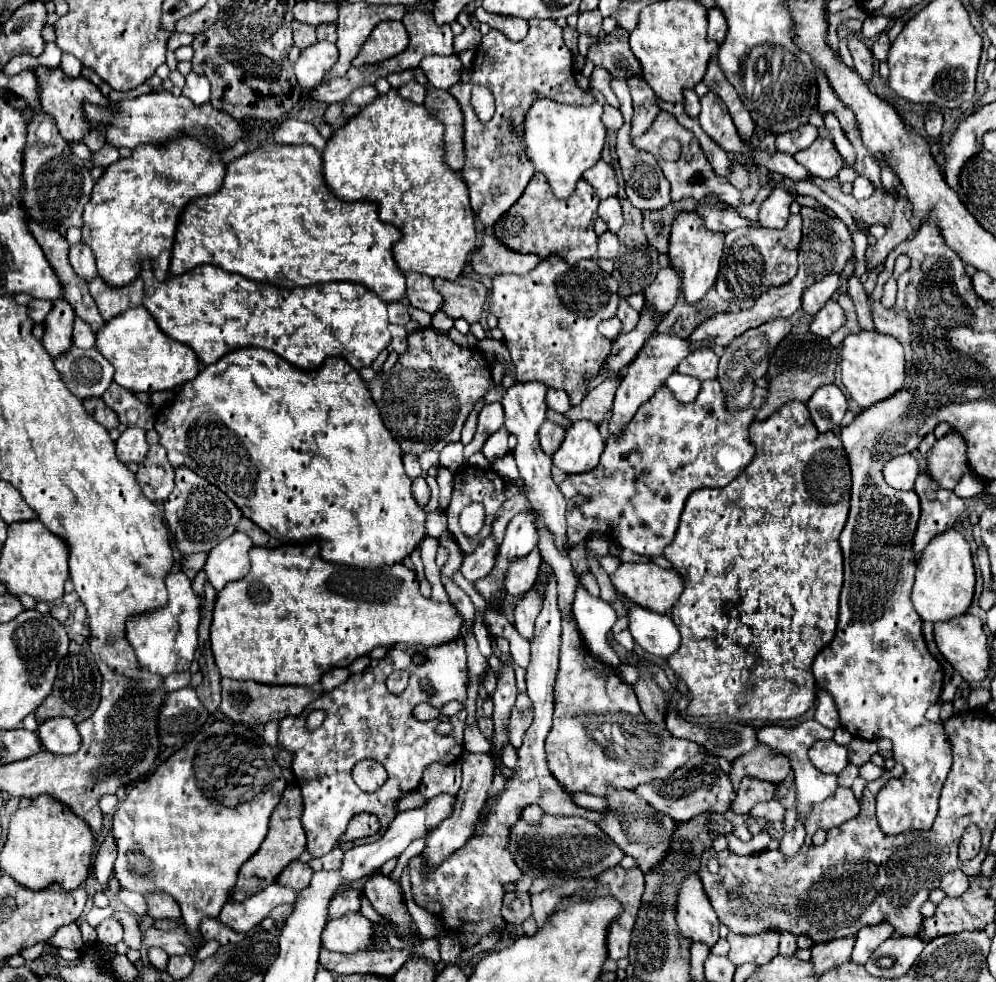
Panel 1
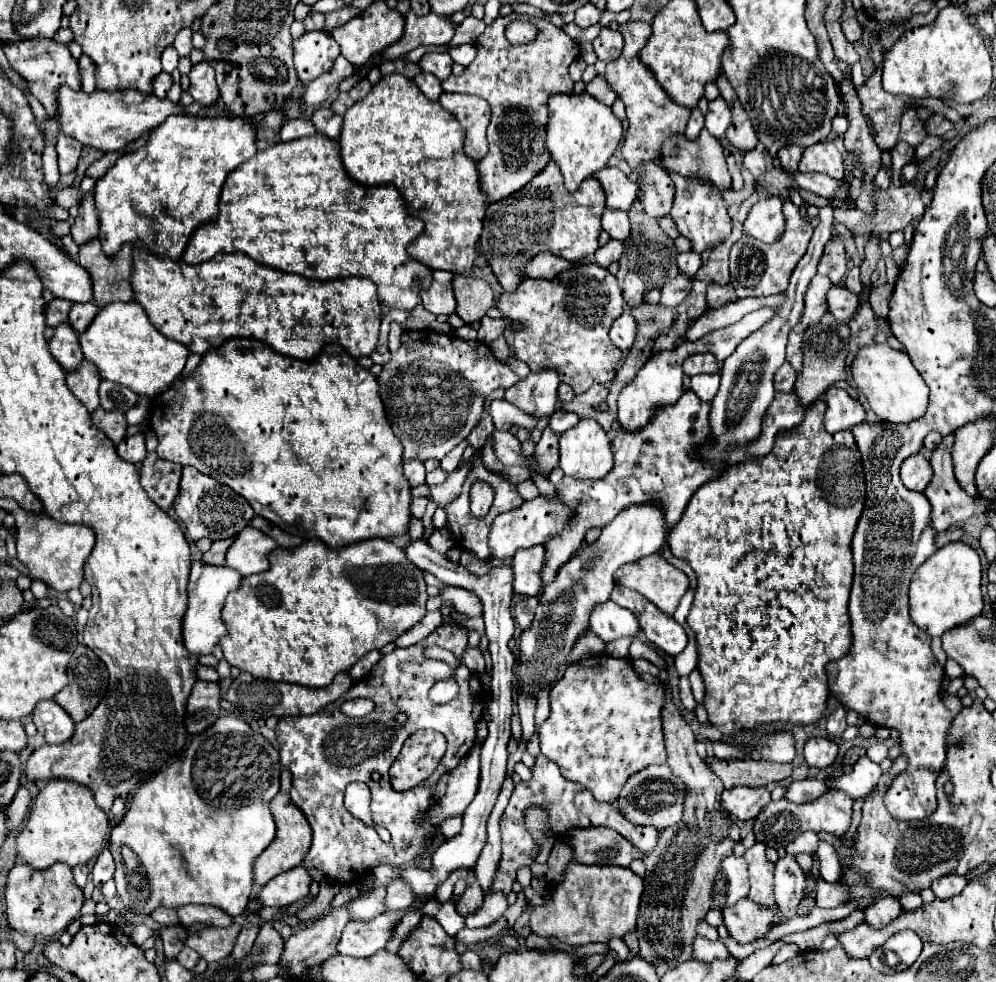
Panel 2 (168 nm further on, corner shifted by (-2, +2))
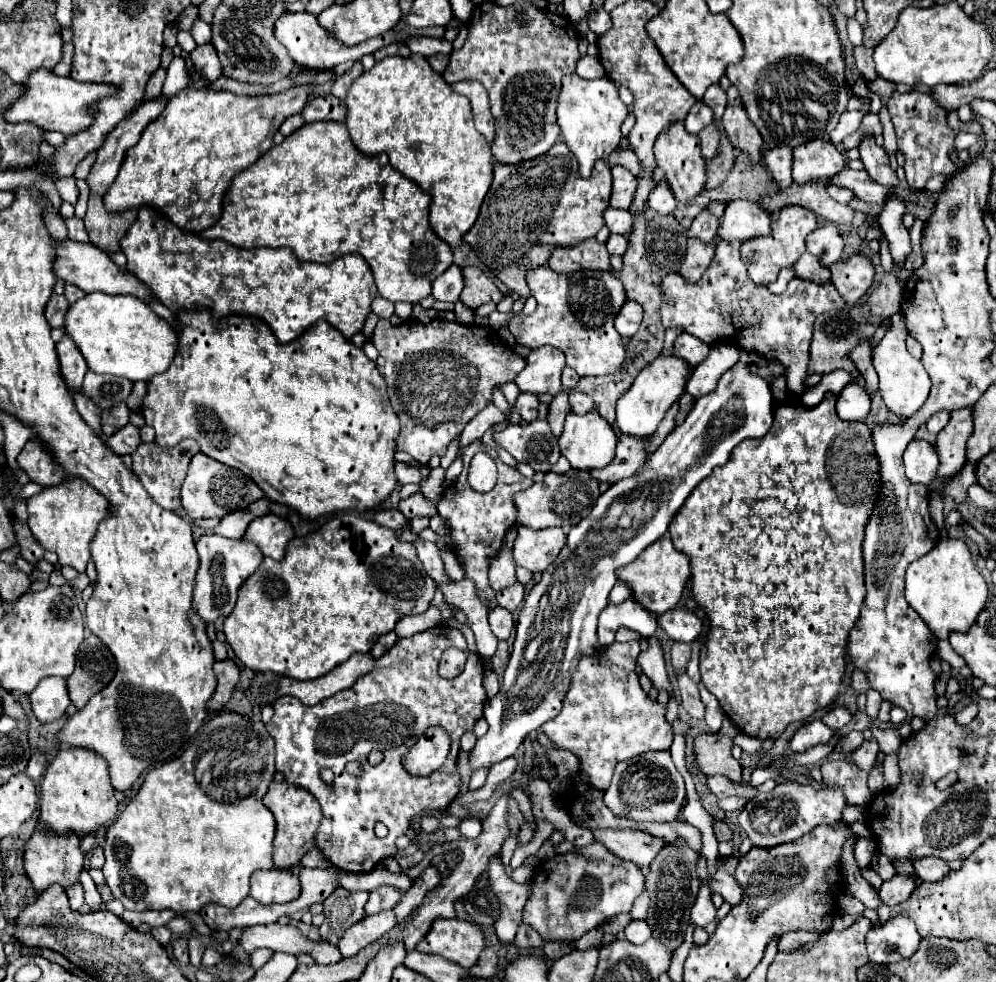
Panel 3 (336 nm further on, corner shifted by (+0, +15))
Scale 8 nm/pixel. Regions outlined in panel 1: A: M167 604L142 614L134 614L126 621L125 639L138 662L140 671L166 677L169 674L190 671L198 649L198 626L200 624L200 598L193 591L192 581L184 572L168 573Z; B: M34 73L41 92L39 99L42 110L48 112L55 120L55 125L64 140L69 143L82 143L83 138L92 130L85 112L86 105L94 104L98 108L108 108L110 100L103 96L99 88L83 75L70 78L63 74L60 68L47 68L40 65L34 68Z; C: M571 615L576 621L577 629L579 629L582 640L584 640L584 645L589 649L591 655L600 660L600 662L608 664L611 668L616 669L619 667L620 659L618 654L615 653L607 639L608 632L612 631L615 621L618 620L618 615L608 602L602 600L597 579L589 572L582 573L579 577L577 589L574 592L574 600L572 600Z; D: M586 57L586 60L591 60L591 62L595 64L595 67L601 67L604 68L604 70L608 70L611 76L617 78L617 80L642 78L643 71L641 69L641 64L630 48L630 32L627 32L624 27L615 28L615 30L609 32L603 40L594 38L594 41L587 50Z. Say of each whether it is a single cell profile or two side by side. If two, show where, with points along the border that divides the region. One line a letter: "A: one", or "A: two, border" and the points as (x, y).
A: one
B: one
C: two, border (578, 582), (591, 594), (599, 597)
D: one

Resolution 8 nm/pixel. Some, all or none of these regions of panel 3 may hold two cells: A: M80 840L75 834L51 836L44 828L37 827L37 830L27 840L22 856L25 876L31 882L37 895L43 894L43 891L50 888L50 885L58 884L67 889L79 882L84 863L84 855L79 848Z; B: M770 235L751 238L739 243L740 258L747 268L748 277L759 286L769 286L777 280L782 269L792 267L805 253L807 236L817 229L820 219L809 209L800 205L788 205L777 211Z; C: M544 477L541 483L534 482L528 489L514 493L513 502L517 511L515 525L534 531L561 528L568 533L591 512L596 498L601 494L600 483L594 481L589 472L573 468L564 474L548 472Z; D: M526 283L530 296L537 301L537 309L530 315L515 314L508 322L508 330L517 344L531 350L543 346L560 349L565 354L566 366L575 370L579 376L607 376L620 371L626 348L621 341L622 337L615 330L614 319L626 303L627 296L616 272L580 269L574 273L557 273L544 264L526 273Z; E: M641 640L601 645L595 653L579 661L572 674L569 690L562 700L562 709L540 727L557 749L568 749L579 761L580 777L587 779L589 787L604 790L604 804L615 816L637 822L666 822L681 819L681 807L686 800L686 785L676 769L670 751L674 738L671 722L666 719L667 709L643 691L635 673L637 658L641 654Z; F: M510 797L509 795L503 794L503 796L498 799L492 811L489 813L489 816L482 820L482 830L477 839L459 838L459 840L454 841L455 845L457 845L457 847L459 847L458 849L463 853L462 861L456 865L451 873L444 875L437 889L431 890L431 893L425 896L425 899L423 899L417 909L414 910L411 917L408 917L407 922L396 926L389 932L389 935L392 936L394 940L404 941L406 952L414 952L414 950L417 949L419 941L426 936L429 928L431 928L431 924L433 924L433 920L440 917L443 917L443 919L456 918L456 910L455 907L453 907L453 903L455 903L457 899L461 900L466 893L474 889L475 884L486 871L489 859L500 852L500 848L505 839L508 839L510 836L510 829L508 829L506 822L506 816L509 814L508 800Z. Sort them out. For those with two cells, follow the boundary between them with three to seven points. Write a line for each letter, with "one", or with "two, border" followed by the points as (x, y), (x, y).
A: one
B: one
C: one
D: one
E: two, border (667, 750), (648, 750), (637, 756), (621, 760), (614, 767), (606, 790)
F: one

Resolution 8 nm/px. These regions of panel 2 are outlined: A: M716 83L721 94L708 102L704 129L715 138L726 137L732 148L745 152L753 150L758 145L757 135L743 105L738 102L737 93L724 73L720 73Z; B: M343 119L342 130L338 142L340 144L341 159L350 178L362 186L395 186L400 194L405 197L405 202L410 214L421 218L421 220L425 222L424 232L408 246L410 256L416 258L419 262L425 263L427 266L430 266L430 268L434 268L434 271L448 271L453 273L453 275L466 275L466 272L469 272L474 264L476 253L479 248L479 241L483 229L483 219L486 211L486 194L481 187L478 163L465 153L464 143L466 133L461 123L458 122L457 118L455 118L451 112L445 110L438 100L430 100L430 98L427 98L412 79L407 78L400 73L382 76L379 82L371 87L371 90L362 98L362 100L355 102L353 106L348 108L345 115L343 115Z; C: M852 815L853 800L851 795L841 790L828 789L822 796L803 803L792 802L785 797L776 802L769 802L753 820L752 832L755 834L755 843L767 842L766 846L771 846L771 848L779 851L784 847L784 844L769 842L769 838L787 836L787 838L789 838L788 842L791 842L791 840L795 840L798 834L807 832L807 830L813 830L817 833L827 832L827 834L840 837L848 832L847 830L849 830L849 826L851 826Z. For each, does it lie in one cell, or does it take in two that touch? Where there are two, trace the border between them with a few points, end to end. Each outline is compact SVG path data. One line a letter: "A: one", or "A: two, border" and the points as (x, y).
A: two, border (720, 95), (731, 114), (729, 125), (725, 131), (726, 136)
B: one
C: one

